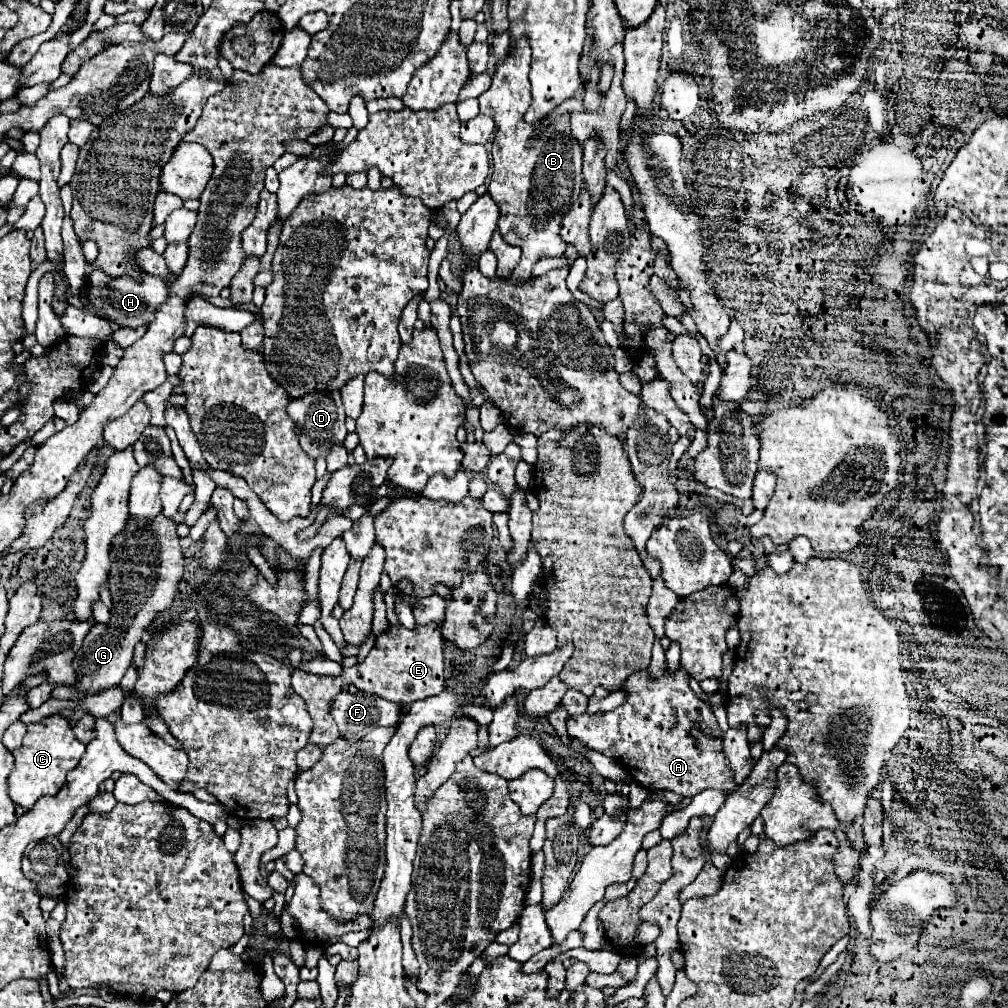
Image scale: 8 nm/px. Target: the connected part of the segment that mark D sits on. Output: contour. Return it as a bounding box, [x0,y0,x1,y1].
[288,392,348,458]

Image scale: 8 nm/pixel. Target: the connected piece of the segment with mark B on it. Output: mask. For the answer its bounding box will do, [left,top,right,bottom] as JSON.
[478,40,582,284]

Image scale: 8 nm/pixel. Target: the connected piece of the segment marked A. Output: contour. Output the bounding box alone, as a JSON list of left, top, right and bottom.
[566,668,736,796]

